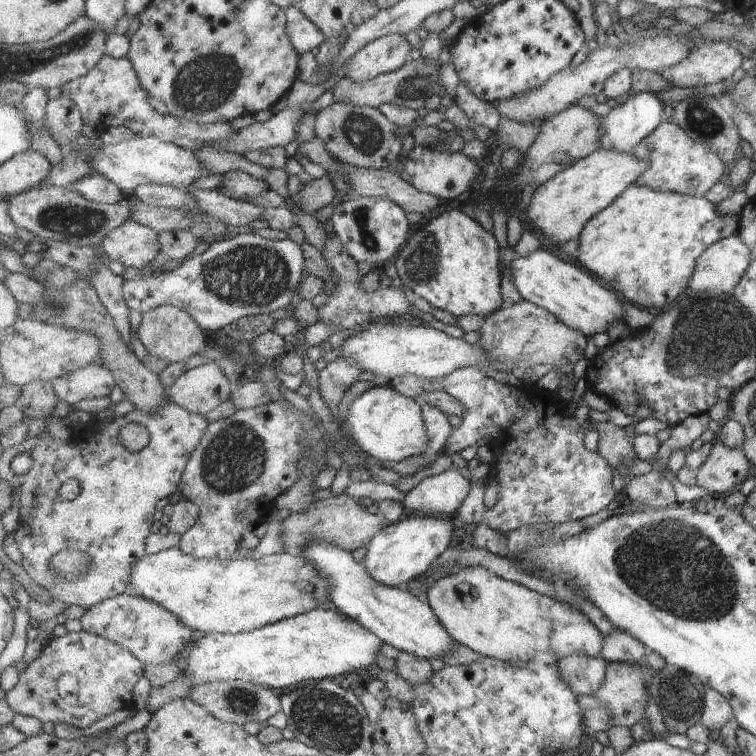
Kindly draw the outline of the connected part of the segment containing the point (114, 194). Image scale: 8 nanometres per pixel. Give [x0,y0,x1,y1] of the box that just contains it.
[72,173,128,206]

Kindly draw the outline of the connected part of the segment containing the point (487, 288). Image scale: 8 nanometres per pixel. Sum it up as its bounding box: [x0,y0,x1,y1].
[394,208,503,318]

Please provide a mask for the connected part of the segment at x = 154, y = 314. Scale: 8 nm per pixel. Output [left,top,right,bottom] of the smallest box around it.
[137,304,208,364]

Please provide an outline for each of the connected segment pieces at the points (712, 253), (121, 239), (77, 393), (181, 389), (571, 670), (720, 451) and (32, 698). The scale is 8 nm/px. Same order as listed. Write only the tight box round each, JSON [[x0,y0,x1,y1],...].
[[687,233,751,297],[102,221,162,268],[52,363,117,405],[168,361,233,415],[559,654,608,695],[695,441,752,498],[5,631,145,728]]

